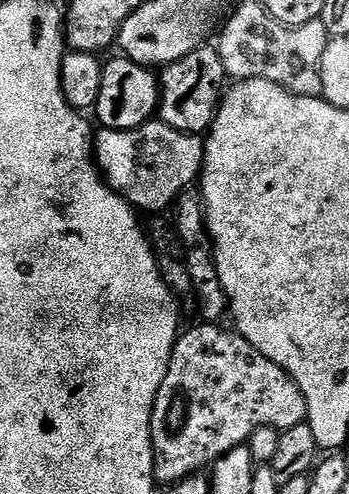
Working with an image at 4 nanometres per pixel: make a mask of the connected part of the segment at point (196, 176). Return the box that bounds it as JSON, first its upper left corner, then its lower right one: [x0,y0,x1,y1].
[97,120,204,212]

